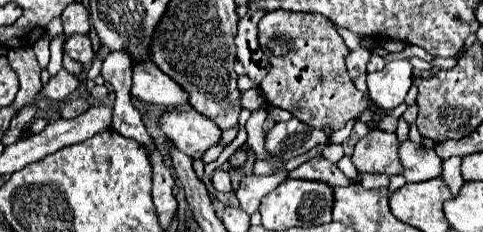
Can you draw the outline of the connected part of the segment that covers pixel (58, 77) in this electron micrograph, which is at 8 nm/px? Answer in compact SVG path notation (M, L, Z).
M61 68L55 76L49 78L47 84L43 84L41 94L47 100L63 100L65 96L69 96L77 88L77 84L79 84L77 76L69 74L65 68Z

